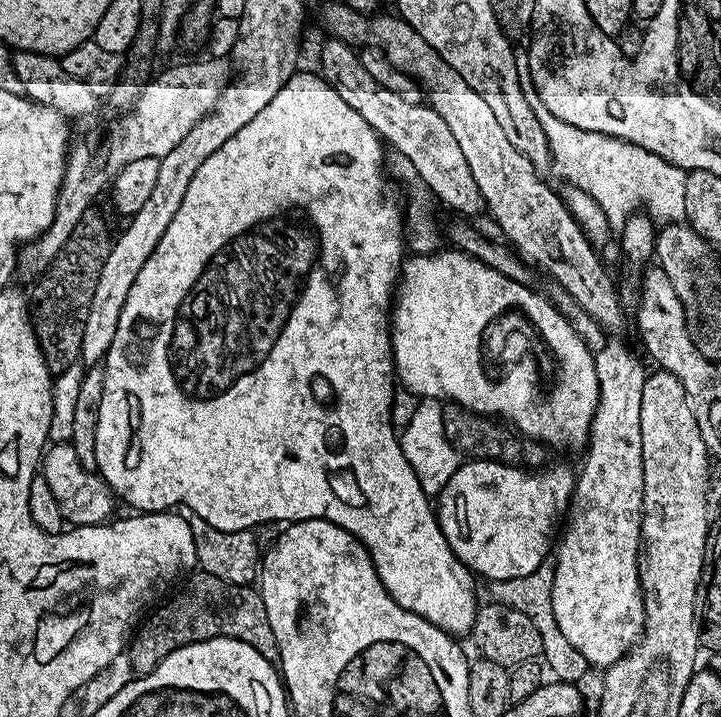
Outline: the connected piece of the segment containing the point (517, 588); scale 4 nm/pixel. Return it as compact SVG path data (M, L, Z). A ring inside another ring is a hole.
M551 559L543 560L538 566L538 570L534 570L530 574L526 574L522 578L506 578L505 580L494 580L491 581L490 588L492 588L491 599L498 604L505 604L508 608L513 608L518 610L522 614L526 614L526 618L530 618L530 622L538 630L540 635L540 647L542 649L543 655L546 657L548 655L547 667L550 669L552 667L552 672L557 681L560 682L580 682L580 679L590 671L590 665L587 660L582 658L582 654L578 654L570 646L570 642L566 642L566 638L558 630L556 625L556 619L552 617L552 583L554 582L554 574L556 573L555 563Z

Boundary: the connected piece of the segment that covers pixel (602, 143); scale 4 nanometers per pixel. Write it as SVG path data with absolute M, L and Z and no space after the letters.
M525 87L524 93L530 102L530 110L538 114L538 122L542 122L542 130L546 130L554 168L568 179L565 181L571 187L582 189L602 206L613 229L623 229L624 223L641 209L660 226L679 224L685 219L688 177L685 169L666 162L658 154L647 152L642 146L631 144L629 140L570 126L570 122L562 122L562 118L546 110L535 87Z

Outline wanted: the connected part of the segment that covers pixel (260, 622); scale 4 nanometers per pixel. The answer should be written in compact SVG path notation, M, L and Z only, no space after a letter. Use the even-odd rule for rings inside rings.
M203 570L193 571L188 578L188 585L161 612L154 613L137 630L136 637L135 632L131 637L126 654L136 676L150 674L150 670L154 670L156 664L162 662L162 658L166 658L166 654L170 654L176 648L219 636L246 642L254 646L254 650L258 650L262 658L279 661L278 642L274 638L274 630L270 630L266 606L255 587L226 582Z

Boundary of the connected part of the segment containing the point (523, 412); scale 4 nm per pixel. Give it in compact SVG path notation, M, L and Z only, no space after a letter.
M439 250L432 255L413 255L405 259L402 279L394 293L390 317L392 334L392 361L396 363L396 374L416 398L431 398L441 402L461 404L472 412L499 418L507 422L521 437L541 440L552 448L580 448L588 443L592 419L600 404L600 382L596 373L596 358L587 349L582 338L576 346L582 348L580 366L584 370L584 402L578 416L568 428L554 428L536 416L530 406L536 394L542 394L542 368L538 366L540 350L550 342L550 328L546 316L550 314L551 300L547 295L531 292L527 283L511 280L498 270L486 266L467 252Z

